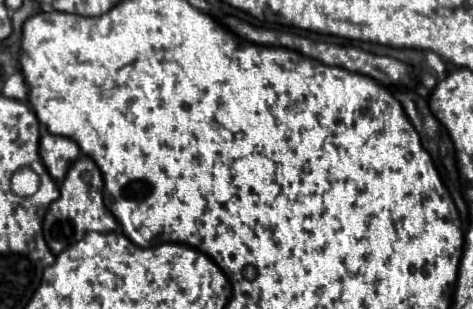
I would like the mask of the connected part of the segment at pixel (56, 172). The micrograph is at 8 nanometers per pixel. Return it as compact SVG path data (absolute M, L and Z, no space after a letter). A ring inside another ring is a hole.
M47 133L39 141L39 155L43 159L43 165L47 167L51 177L57 181L63 181L67 169L73 165L79 153L81 153L79 145L67 137Z

